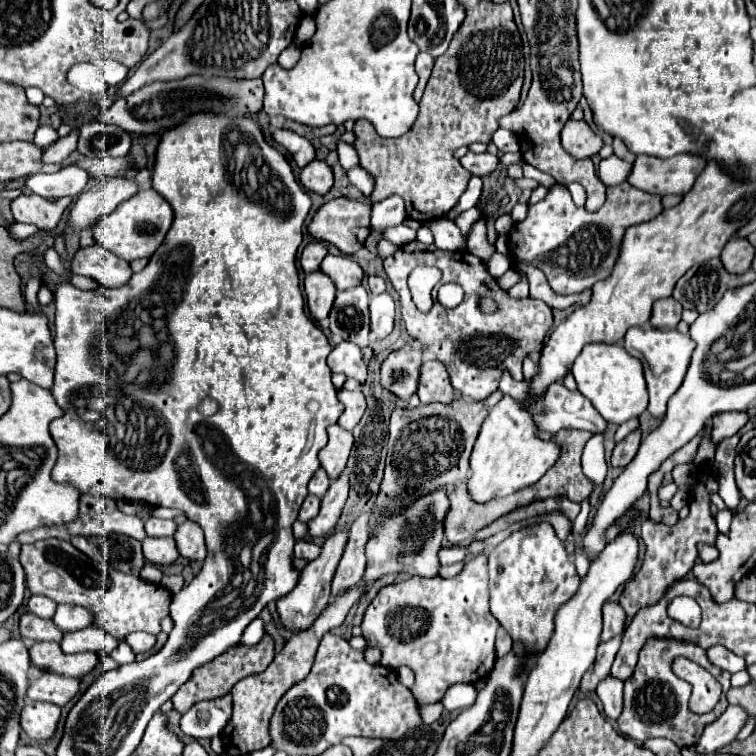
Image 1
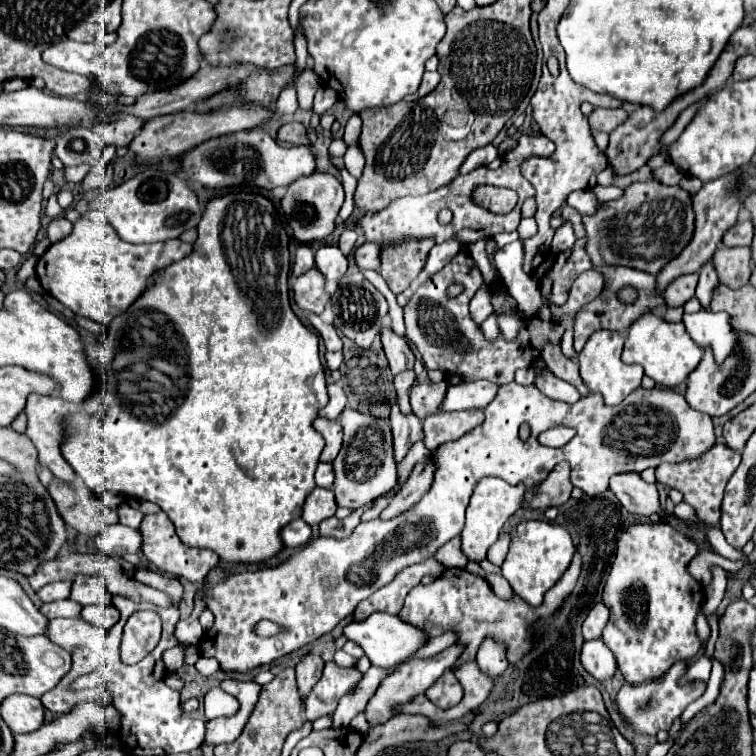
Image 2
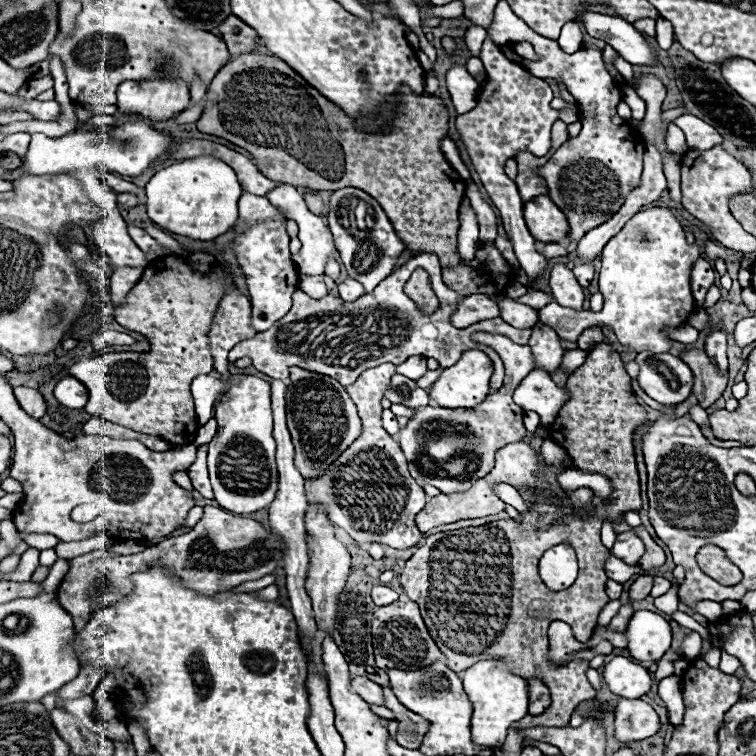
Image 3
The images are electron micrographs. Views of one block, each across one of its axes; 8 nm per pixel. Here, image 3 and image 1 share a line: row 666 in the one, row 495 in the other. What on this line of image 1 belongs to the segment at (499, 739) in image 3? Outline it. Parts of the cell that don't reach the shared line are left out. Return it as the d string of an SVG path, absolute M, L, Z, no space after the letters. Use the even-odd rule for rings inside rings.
M504 396L490 410L470 458L472 474L468 480L468 494L474 502L484 504L492 498L514 494L516 490L532 486L546 474L546 470L558 460L560 448L554 440L540 440L536 430L538 428L528 410L510 396Z

